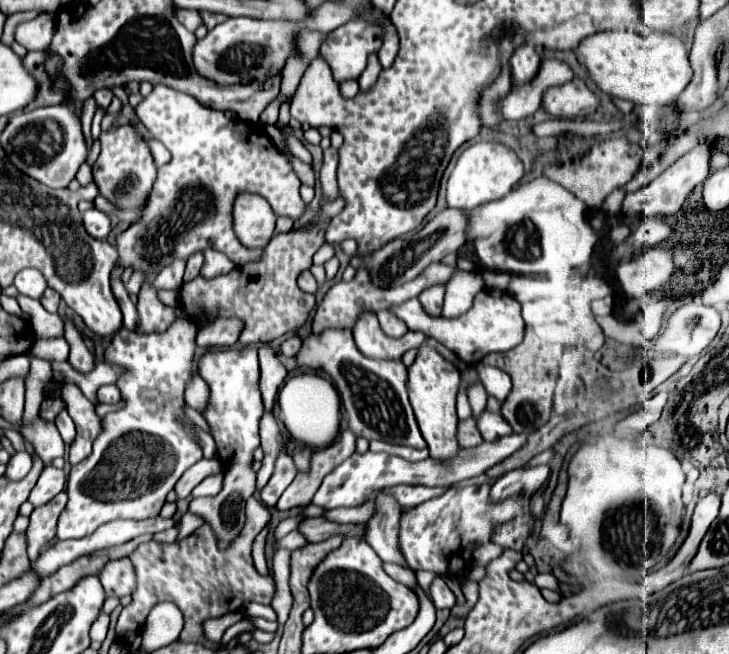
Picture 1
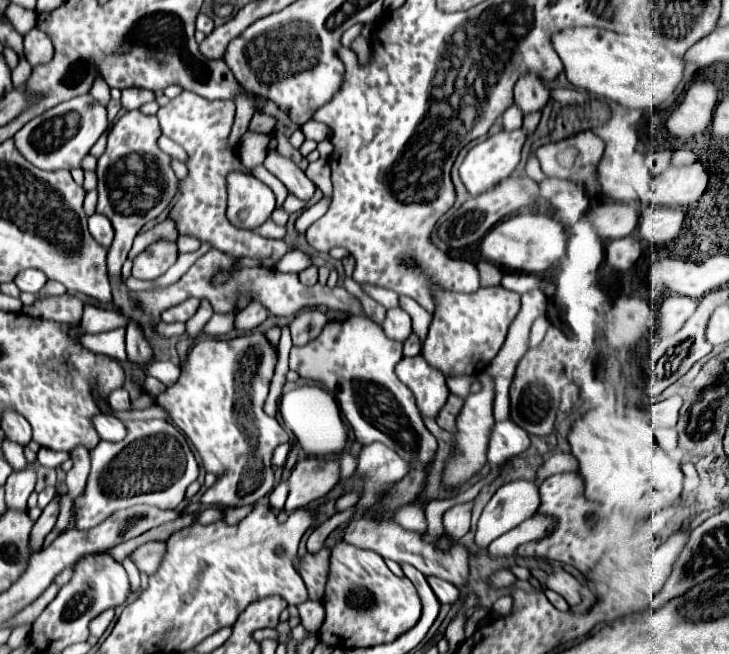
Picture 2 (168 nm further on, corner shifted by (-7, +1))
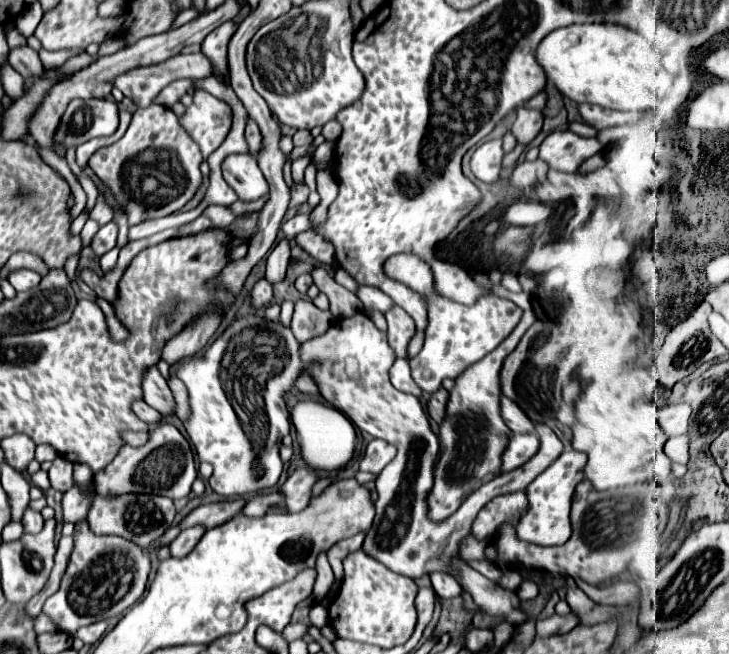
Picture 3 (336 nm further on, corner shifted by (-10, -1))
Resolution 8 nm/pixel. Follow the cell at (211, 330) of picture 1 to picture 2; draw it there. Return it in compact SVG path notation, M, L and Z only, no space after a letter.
M250 303L248 307L244 307L236 319L234 319L234 327L240 329L242 333L250 333L254 331L260 323L264 323L268 317L268 311L260 305L260 303Z

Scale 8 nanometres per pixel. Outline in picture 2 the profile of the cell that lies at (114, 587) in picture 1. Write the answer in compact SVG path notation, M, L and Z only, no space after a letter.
M144 543L144 545L140 545L138 549L134 549L132 553L130 553L130 557L132 557L132 561L136 563L136 567L138 567L138 571L140 573L144 573L144 575L154 575L156 571L158 571L158 565L160 565L160 557L164 555L164 543Z

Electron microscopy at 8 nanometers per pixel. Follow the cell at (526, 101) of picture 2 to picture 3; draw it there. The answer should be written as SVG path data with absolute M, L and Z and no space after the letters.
M519 109L517 117L511 125L511 133L517 137L519 145L529 145L541 131L543 127L543 115L541 111L531 111L531 109Z

